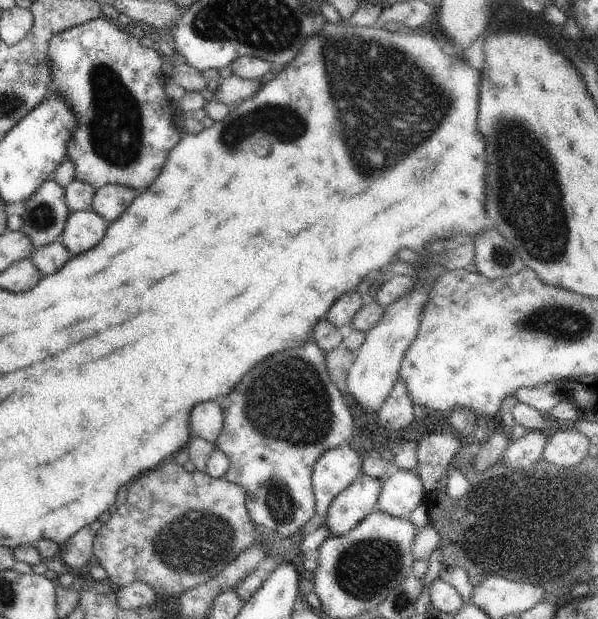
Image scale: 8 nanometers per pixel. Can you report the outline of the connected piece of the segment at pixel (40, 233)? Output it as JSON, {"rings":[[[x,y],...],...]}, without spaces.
{"rings":[[[50,177],[25,204],[21,230],[32,238],[34,248],[55,242],[69,218],[65,188]]]}

